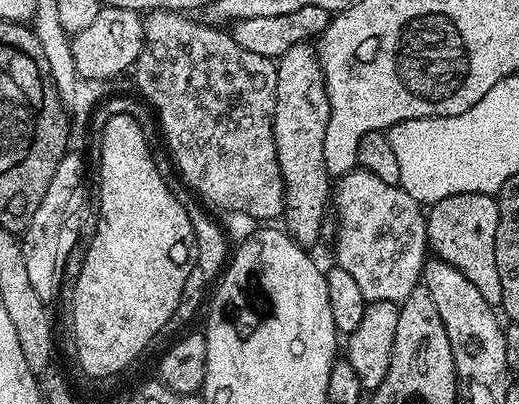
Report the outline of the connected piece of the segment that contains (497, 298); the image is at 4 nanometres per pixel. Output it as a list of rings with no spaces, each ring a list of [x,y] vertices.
[[[468,192],[451,194],[428,209],[425,217],[425,239],[432,255],[464,274],[487,298],[491,305],[500,305],[503,285],[499,283],[499,266],[495,266],[495,230],[499,226],[497,202],[493,196]]]

